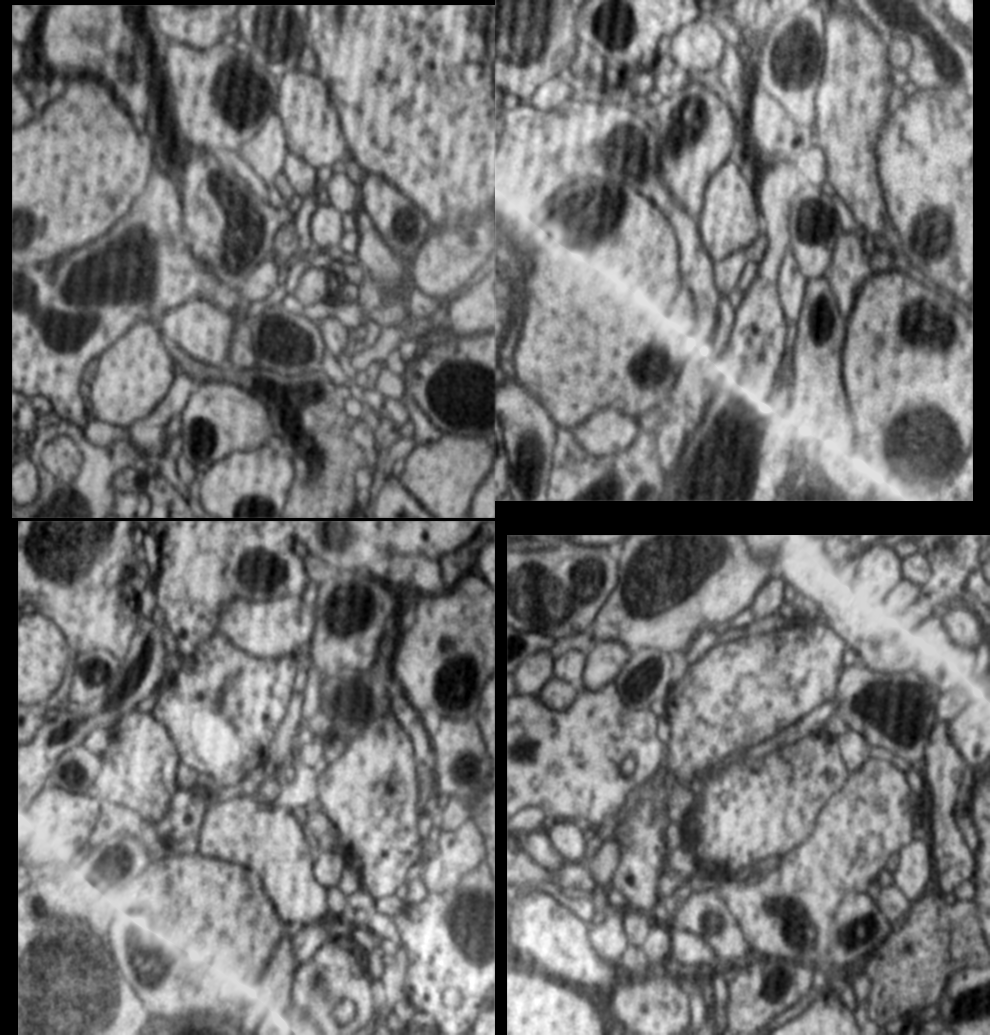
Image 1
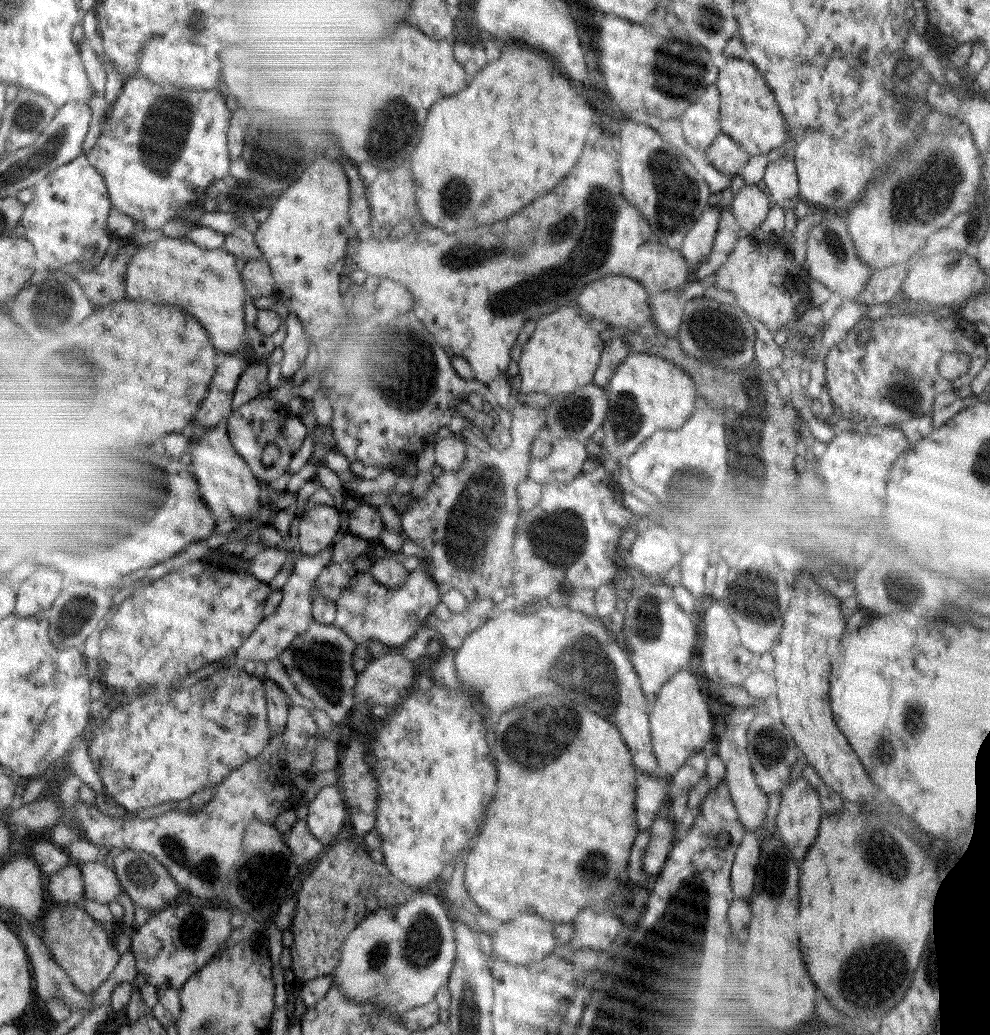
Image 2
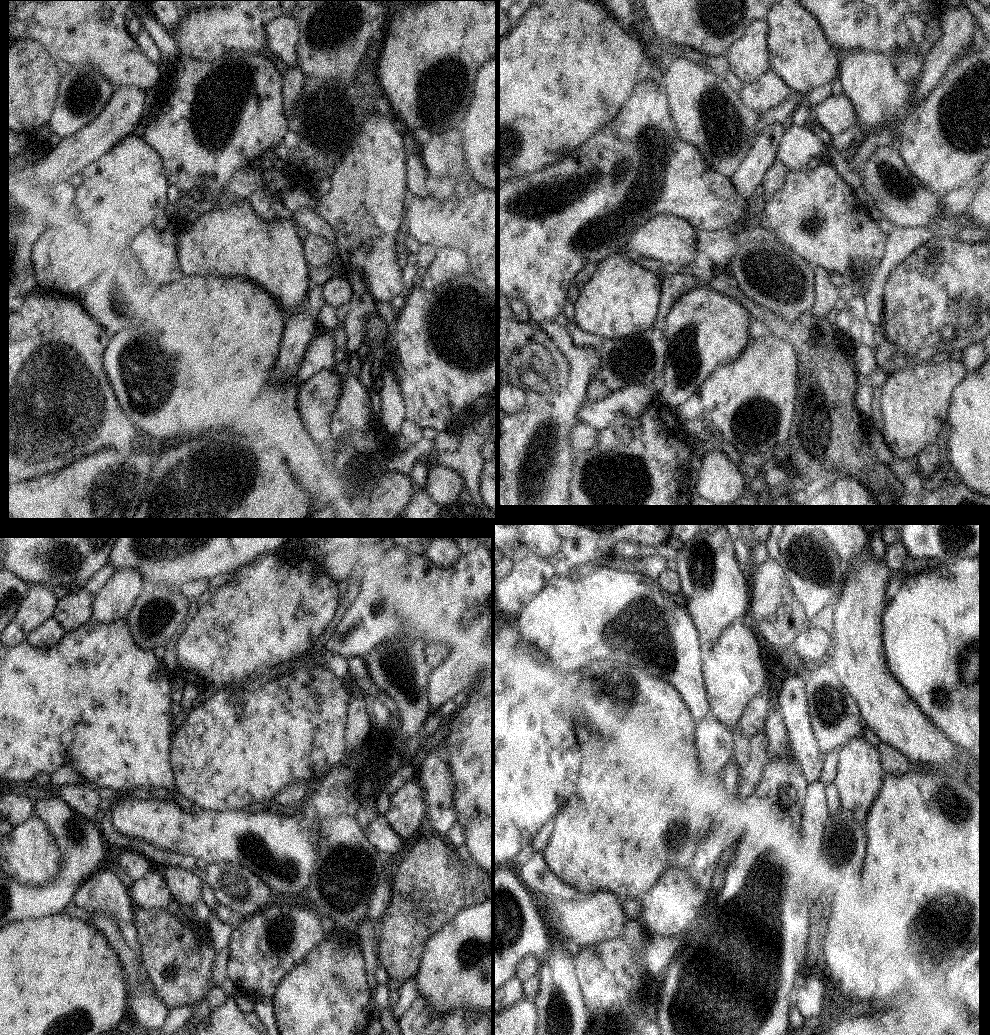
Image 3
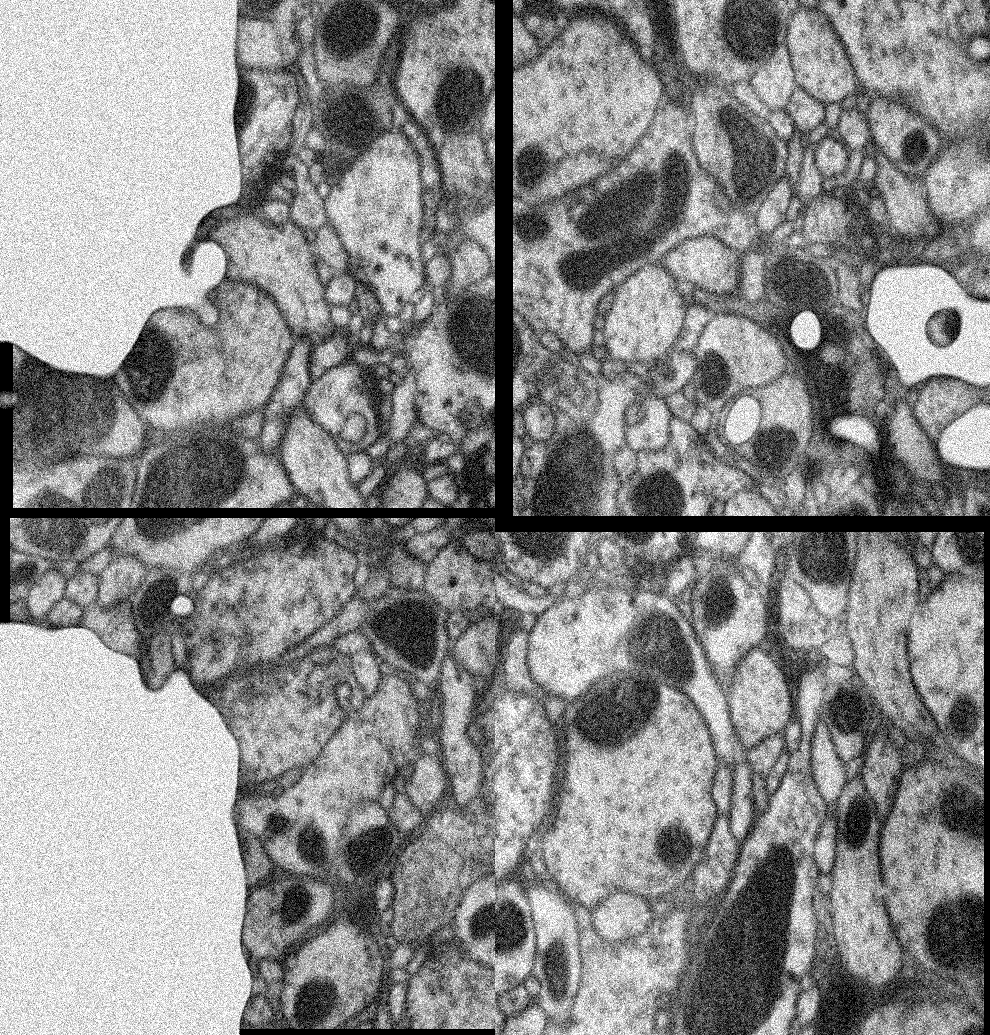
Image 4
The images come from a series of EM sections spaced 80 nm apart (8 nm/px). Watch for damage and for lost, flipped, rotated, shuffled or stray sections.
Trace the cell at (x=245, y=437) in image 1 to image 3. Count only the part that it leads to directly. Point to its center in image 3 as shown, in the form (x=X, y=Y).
(x=706, y=330)

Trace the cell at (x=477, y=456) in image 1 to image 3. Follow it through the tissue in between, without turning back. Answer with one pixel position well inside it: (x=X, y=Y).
(x=915, y=401)

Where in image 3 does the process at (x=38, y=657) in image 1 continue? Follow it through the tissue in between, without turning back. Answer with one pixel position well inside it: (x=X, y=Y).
(x=22, y=83)

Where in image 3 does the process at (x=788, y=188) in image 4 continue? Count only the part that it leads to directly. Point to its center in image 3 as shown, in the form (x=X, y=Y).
(x=748, y=179)

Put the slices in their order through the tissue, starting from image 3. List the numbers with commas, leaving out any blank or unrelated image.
3, 2, 4, 1

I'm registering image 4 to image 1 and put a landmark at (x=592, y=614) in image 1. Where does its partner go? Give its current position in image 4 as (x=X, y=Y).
(x=104, y=540)

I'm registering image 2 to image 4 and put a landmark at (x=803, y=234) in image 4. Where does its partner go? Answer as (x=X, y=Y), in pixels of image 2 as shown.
(x=726, y=281)

